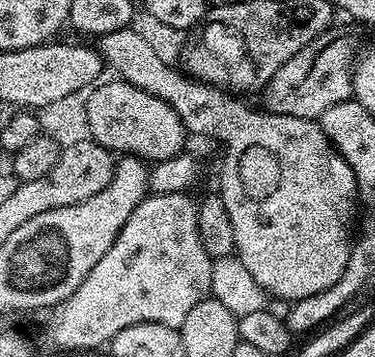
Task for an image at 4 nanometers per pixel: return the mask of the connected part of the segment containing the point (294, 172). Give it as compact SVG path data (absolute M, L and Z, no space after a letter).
M130 27L111 31L109 34L98 37L95 47L104 63L108 67L110 65L120 79L133 86L138 86L139 89L147 90L149 94L160 100L166 100L179 114L179 118L185 124L186 133L193 135L194 132L197 136L214 136L215 139L225 143L225 165L221 168L219 195L223 198L223 206L227 206L227 215L231 217L231 226L235 229L235 255L241 259L243 266L247 266L248 272L255 277L255 282L259 282L259 286L263 286L270 297L290 302L302 300L311 294L319 294L319 290L327 290L327 286L334 285L342 277L343 270L346 269L347 262L350 260L350 250L355 243L355 225L359 214L357 179L350 164L338 154L337 148L327 138L327 134L316 119L280 116L266 110L256 112L255 109L248 108L243 101L236 100L238 98L236 95L198 81L183 73L178 67L173 68L172 63L159 56L156 50Z

